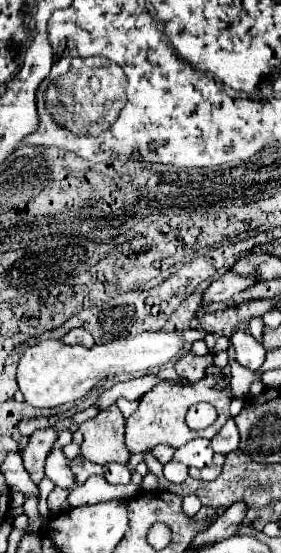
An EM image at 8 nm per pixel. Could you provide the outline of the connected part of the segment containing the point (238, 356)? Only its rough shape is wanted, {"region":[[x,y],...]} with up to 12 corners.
{"region":[[249,334],[231,336],[235,360],[259,370],[265,348]]}

